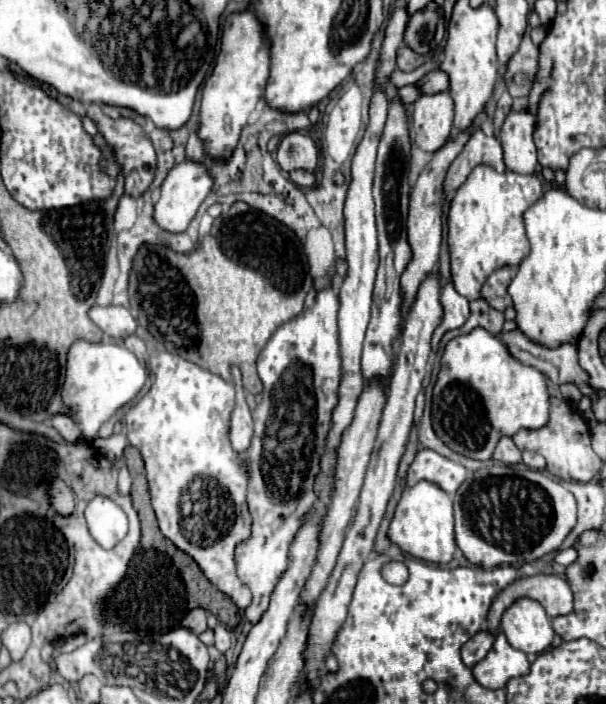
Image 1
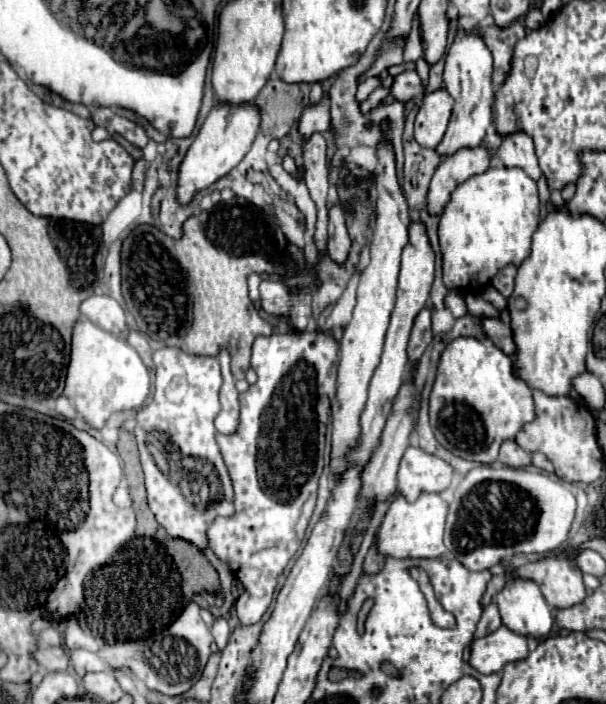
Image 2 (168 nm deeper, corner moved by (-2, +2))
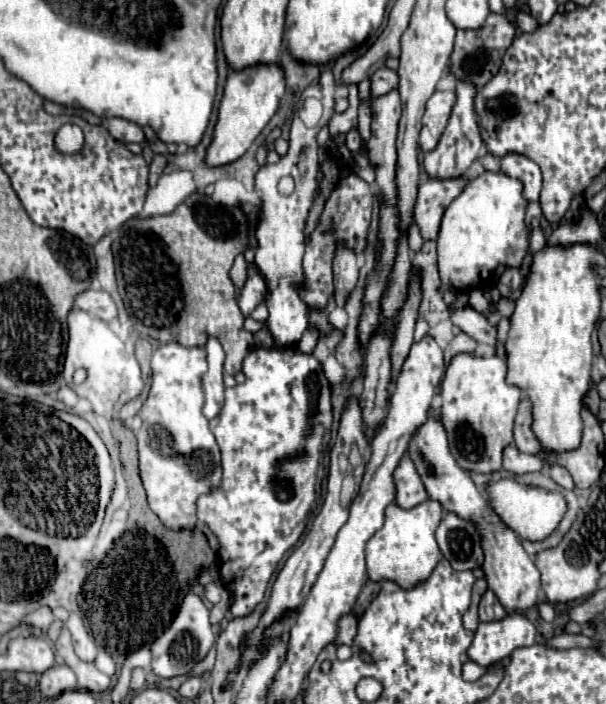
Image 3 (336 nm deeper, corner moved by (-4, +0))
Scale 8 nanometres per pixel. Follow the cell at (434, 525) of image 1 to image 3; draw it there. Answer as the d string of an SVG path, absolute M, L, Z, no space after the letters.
M426 500L410 510L390 504L384 514L384 526L366 542L366 574L372 582L394 580L400 588L414 588L430 576L442 558L434 532L442 520L442 508L434 500Z

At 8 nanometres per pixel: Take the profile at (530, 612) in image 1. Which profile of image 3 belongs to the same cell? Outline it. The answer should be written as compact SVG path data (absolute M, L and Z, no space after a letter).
M430 408L426 424L422 424L422 428L418 428L418 432L414 432L414 436L410 438L408 456L414 460L416 472L422 476L422 484L426 486L428 498L438 500L444 512L454 512L458 518L470 520L478 528L478 534L482 536L482 550L484 550L482 572L488 582L488 588L504 604L506 612L524 612L530 606L536 606L540 572L534 566L534 560L524 550L520 536L516 532L510 532L510 528L502 524L502 518L494 512L490 500L474 486L470 474L456 464L448 448L446 430L440 418L436 418L434 408Z

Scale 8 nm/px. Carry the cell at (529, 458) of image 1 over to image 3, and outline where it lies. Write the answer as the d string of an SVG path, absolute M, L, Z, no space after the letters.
M554 464L554 466L550 466L550 478L556 482L556 484L560 484L562 488L566 488L566 490L574 490L574 480L572 480L572 476L568 474L568 470L564 470L562 466L558 466L558 464Z

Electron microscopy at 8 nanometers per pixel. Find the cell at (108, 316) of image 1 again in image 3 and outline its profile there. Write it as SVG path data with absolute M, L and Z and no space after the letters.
M86 290L86 292L80 292L74 300L74 304L80 308L80 310L86 310L88 314L104 320L104 322L110 322L116 318L116 304L112 300L112 296L104 290Z

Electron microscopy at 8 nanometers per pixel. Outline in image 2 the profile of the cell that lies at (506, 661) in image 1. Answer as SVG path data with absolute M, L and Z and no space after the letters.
M500 626L496 632L472 642L470 666L482 674L500 672L508 662L518 662L528 656L526 638Z

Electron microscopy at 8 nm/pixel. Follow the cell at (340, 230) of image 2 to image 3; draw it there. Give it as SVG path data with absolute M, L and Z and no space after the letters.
M348 248L336 250L334 256L334 300L338 308L344 308L350 292L358 282L358 262L356 254Z

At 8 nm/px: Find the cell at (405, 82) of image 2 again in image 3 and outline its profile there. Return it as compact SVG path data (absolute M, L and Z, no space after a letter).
M378 68L378 72L374 72L374 76L370 76L372 84L370 84L370 92L372 96L382 96L388 94L392 88L398 88L398 74L390 68Z

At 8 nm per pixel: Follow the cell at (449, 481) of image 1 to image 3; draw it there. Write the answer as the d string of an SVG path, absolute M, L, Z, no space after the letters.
M404 456L394 470L394 486L396 486L396 504L400 508L414 508L428 498L426 488L420 476L414 470L414 464L408 456Z

